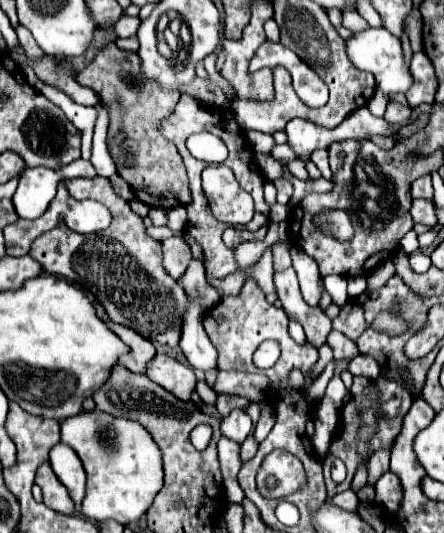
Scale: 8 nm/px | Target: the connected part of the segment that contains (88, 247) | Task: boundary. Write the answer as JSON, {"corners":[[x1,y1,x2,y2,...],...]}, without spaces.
{"corners":[[79,177,65,181,73,199,95,199,111,211,111,225,105,231,81,235,65,225,43,233,31,245,29,255,41,263,43,271,71,279,75,285,91,291,105,307,111,321,121,323,149,341,159,341,167,347,177,347,187,313,187,295,163,269,161,243,147,235,143,217,131,211,129,203,119,197,107,177]]}

